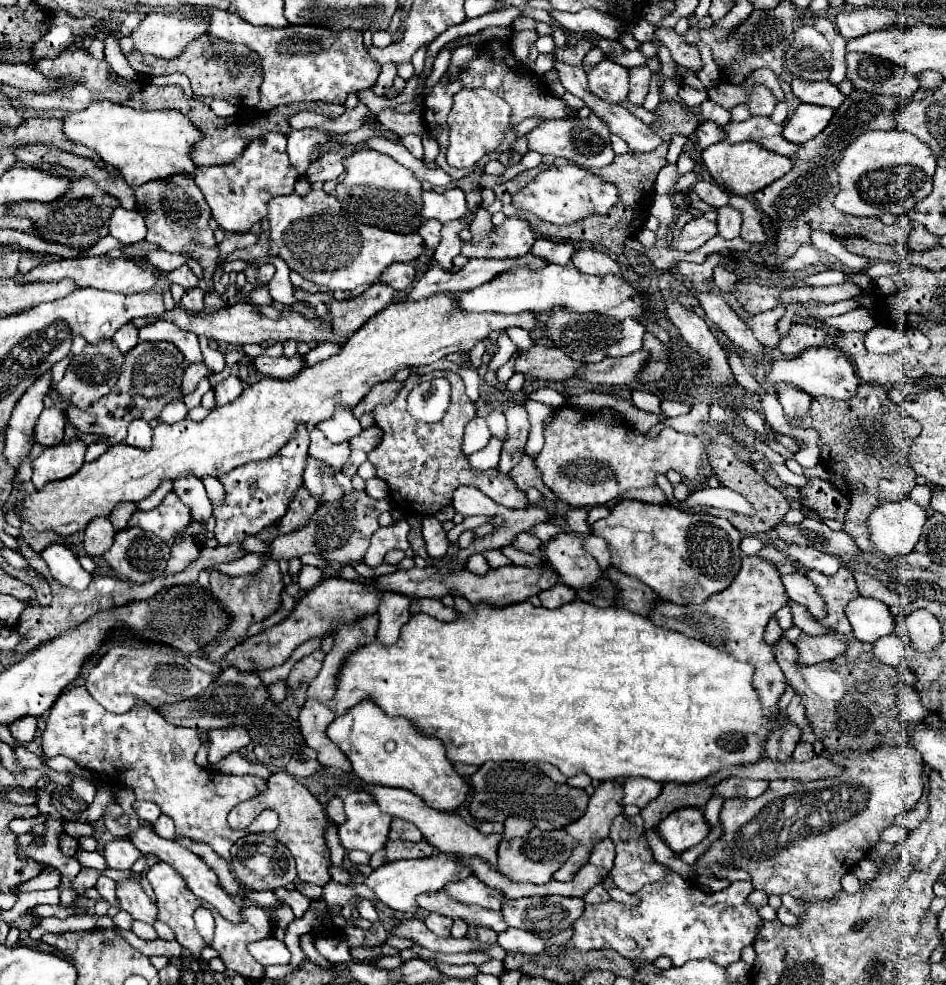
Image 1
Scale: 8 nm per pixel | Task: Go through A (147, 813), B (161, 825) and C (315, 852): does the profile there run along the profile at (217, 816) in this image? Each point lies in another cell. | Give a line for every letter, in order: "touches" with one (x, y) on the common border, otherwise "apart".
A: touches (152, 802)
B: touches (172, 820)
C: touches (256, 815)

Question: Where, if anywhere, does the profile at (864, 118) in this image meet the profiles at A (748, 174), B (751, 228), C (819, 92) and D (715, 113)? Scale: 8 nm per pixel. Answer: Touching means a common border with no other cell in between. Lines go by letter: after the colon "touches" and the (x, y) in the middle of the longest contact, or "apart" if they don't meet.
A: touches (779, 178)
B: touches (758, 207)
C: touches (840, 103)
D: apart

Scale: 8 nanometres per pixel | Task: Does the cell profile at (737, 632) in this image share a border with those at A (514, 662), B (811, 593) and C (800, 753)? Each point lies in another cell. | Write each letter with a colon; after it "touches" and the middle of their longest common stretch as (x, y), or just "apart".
A: touches (720, 650)
B: touches (784, 586)
C: apart

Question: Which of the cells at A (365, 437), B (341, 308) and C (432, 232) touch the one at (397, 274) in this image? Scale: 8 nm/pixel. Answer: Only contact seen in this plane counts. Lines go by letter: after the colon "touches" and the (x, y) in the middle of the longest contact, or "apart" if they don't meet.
A: apart
B: touches (389, 286)
C: apart

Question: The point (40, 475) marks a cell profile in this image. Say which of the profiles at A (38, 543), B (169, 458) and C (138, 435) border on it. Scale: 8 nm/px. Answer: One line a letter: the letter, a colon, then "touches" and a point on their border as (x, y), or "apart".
A: apart
B: touches (63, 478)
C: apart

